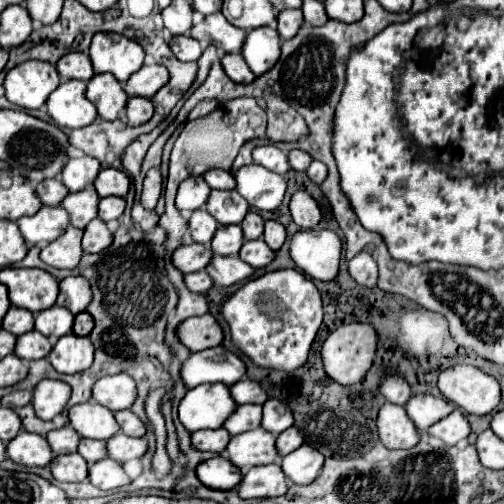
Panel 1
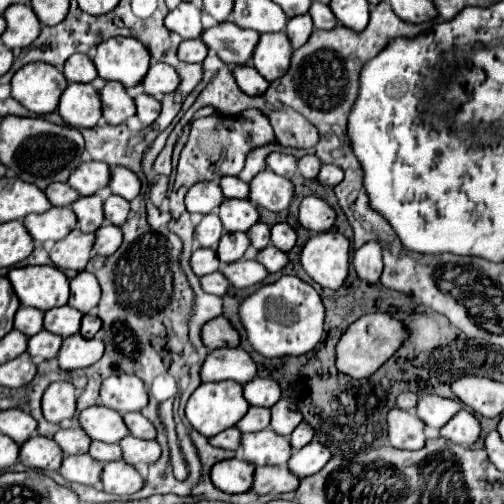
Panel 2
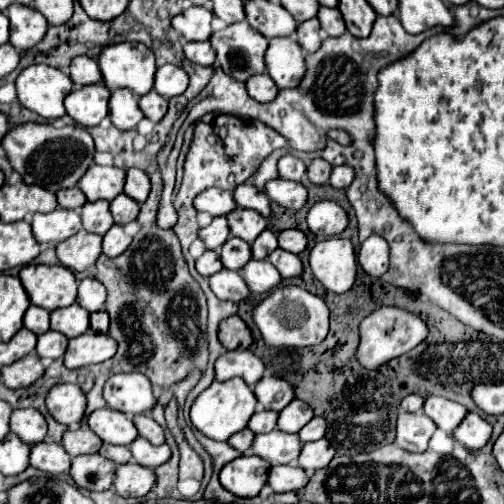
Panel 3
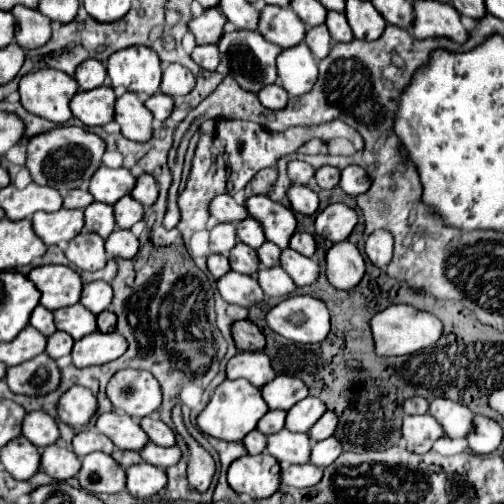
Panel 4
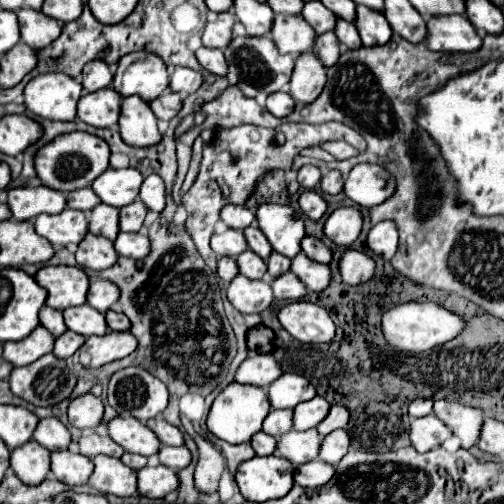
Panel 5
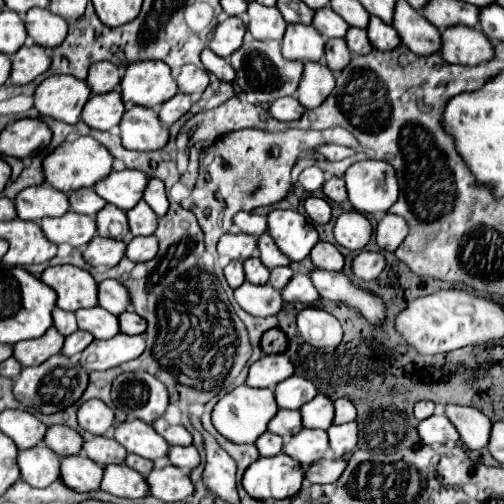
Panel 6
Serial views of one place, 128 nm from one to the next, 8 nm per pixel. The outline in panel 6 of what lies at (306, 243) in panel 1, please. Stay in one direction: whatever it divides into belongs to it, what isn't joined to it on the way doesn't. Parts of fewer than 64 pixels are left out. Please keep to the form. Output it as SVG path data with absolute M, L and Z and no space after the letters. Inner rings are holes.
M360 252L352 260L352 274L358 280L376 280L378 274L384 270L386 260L380 252Z

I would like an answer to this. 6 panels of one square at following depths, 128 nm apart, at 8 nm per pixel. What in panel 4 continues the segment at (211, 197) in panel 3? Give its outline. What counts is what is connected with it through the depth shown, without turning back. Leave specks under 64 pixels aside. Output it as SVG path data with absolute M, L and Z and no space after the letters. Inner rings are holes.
M220 194L216 196L210 204L208 204L210 214L218 220L218 222L240 222L248 216L246 208L236 204L234 198L230 194Z

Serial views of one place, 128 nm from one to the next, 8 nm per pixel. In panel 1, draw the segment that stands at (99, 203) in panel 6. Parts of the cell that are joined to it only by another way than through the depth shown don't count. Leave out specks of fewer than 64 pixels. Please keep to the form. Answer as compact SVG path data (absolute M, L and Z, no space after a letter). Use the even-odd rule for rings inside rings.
M50 178L36 184L36 194L40 196L44 206L58 206L60 200L68 194L68 188L64 188L58 178Z

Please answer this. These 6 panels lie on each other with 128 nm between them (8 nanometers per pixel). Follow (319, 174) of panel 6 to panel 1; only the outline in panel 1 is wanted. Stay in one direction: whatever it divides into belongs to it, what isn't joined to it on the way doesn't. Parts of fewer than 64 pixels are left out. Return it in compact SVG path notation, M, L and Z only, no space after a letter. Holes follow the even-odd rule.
M272 144L254 148L252 158L254 158L256 164L260 164L260 166L264 166L264 168L276 172L276 174L284 174L284 172L290 168L286 154L284 154L282 150L278 150L276 146L272 146Z

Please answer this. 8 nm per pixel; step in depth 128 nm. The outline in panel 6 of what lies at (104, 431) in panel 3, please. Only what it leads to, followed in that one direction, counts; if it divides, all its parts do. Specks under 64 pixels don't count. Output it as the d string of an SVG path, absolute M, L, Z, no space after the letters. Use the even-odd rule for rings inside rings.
M126 420L118 424L114 430L114 440L120 442L128 452L142 458L154 460L168 454L168 442L142 420Z

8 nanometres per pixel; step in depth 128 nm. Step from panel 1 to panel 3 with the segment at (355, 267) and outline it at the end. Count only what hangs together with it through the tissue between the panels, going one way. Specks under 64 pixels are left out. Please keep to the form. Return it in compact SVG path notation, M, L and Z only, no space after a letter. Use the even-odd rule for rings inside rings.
M370 236L358 250L358 264L368 276L380 278L388 270L388 242L382 236Z

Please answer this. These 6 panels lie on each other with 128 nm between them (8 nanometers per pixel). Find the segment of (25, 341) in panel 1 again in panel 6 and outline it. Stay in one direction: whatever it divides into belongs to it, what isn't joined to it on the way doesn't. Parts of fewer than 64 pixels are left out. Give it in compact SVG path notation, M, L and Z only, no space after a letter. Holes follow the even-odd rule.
M78 330L78 332L72 332L70 336L66 336L64 340L64 346L62 346L62 354L64 356L74 356L74 354L80 354L90 342L94 340L92 334L84 332L84 330Z

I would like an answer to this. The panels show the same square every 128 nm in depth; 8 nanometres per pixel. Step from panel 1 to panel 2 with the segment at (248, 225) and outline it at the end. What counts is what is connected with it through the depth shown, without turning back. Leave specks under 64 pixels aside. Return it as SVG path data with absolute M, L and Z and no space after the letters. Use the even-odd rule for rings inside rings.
M256 222L250 230L248 230L248 238L252 242L252 246L256 250L262 250L270 244L270 226L264 222Z

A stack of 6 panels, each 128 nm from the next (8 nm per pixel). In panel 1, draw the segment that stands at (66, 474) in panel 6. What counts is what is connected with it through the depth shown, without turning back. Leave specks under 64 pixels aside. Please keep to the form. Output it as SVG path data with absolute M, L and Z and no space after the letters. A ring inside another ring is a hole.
M22 430L16 438L6 444L6 454L16 464L24 466L46 466L52 460L52 450L44 436Z

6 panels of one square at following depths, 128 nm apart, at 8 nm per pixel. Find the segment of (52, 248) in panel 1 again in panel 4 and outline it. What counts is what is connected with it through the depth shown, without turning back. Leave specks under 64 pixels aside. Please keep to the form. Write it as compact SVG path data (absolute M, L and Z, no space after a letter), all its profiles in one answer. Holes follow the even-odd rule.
M80 232L68 244L64 256L80 270L100 270L106 264L104 240L94 232Z

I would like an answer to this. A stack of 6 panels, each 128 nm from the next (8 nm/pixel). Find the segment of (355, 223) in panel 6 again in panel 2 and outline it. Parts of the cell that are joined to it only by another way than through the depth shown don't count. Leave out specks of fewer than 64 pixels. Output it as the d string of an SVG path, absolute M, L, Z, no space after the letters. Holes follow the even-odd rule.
M306 196L298 208L298 222L312 232L326 232L334 224L334 210L318 196Z

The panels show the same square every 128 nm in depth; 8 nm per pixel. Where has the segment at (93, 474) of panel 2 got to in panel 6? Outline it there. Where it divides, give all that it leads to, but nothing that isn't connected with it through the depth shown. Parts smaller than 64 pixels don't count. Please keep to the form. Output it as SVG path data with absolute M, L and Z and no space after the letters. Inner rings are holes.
M126 464L104 466L100 488L120 498L142 498L148 494L146 478L140 472L128 468Z

